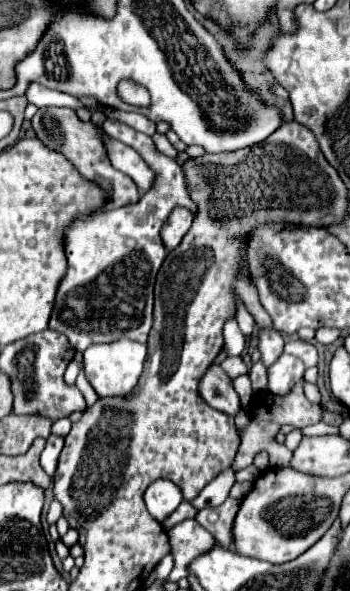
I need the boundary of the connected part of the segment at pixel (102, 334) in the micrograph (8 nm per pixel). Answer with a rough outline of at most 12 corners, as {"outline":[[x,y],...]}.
{"outline":[[118,119],[160,175],[140,203],[76,215],[48,327],[78,353],[146,343],[160,227],[198,211],[182,167]]}

